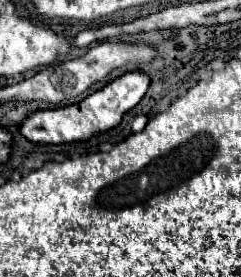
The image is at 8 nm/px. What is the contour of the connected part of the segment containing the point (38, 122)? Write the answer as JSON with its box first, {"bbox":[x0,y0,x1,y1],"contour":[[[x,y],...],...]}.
{"bbox":[20,71,150,143],"contour":[[[130,71],[108,85],[104,85],[100,91],[88,95],[84,101],[60,109],[46,109],[46,111],[36,111],[32,113],[20,127],[22,135],[28,141],[34,143],[72,143],[72,141],[86,141],[98,133],[110,131],[120,123],[120,117],[136,107],[140,99],[144,97],[146,89],[150,85],[150,75],[144,71]]]}

